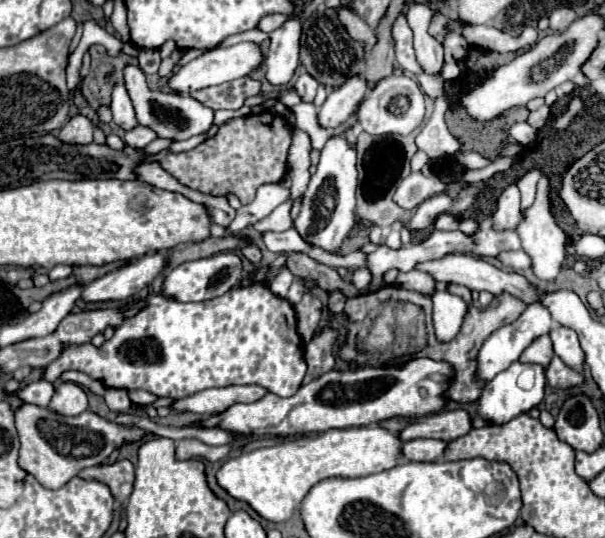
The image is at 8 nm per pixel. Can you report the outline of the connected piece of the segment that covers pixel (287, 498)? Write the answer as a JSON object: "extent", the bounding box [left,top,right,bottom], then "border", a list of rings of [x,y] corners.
{"extent":[217,426,401,522],"border":[[[359,426],[343,430],[327,430],[323,434],[303,436],[277,446],[257,448],[253,452],[229,458],[217,470],[217,484],[235,500],[247,502],[261,518],[269,522],[285,522],[293,516],[301,498],[317,482],[341,476],[359,478],[389,470],[401,462],[401,440],[379,426]]]}

